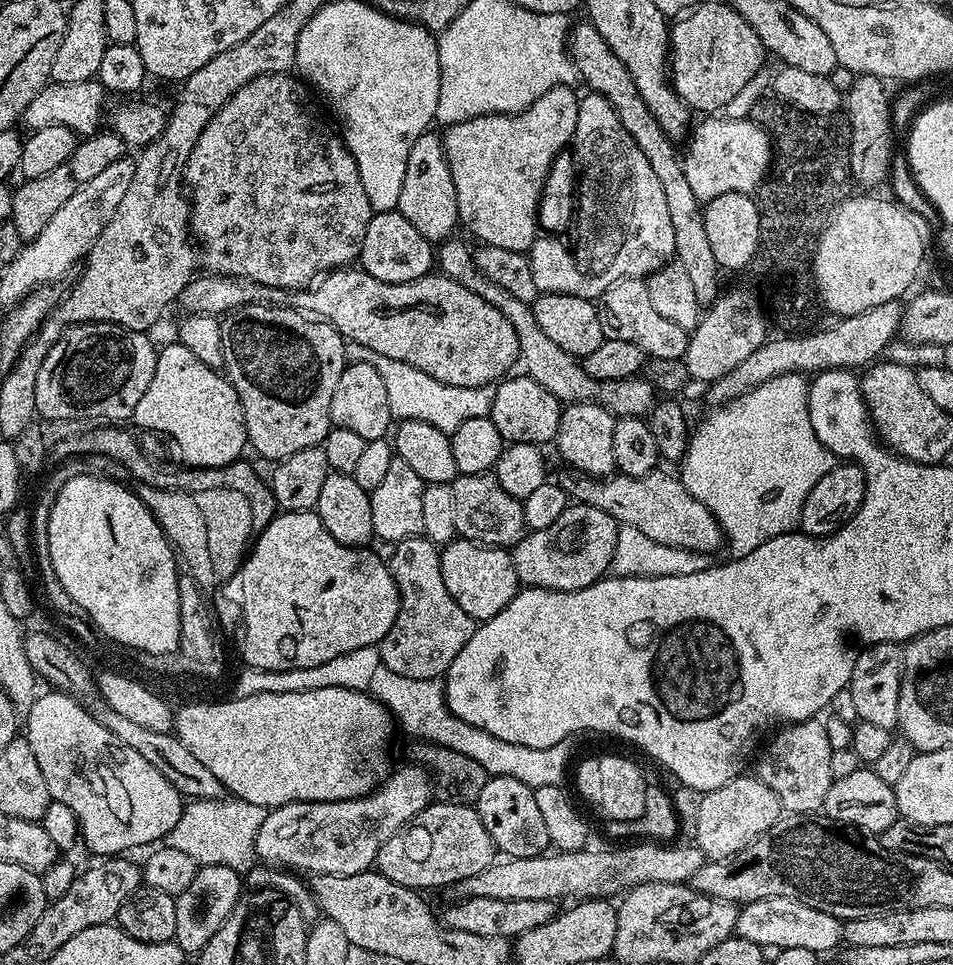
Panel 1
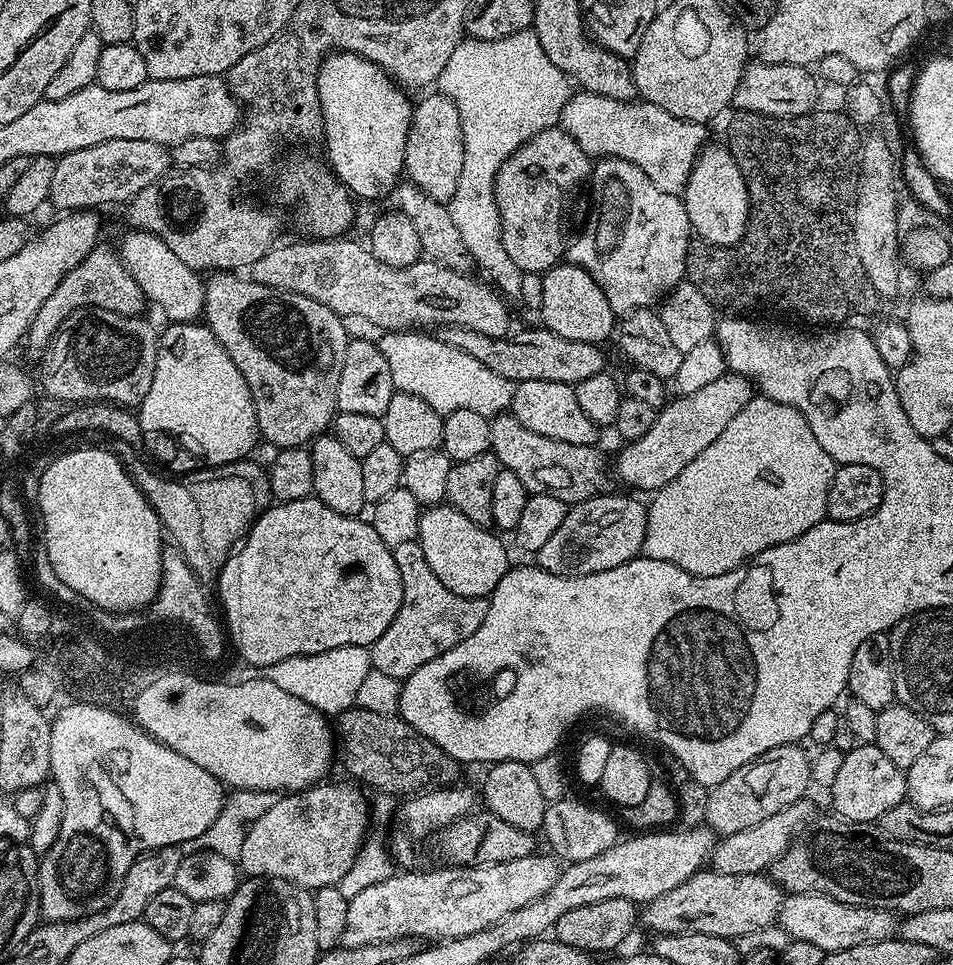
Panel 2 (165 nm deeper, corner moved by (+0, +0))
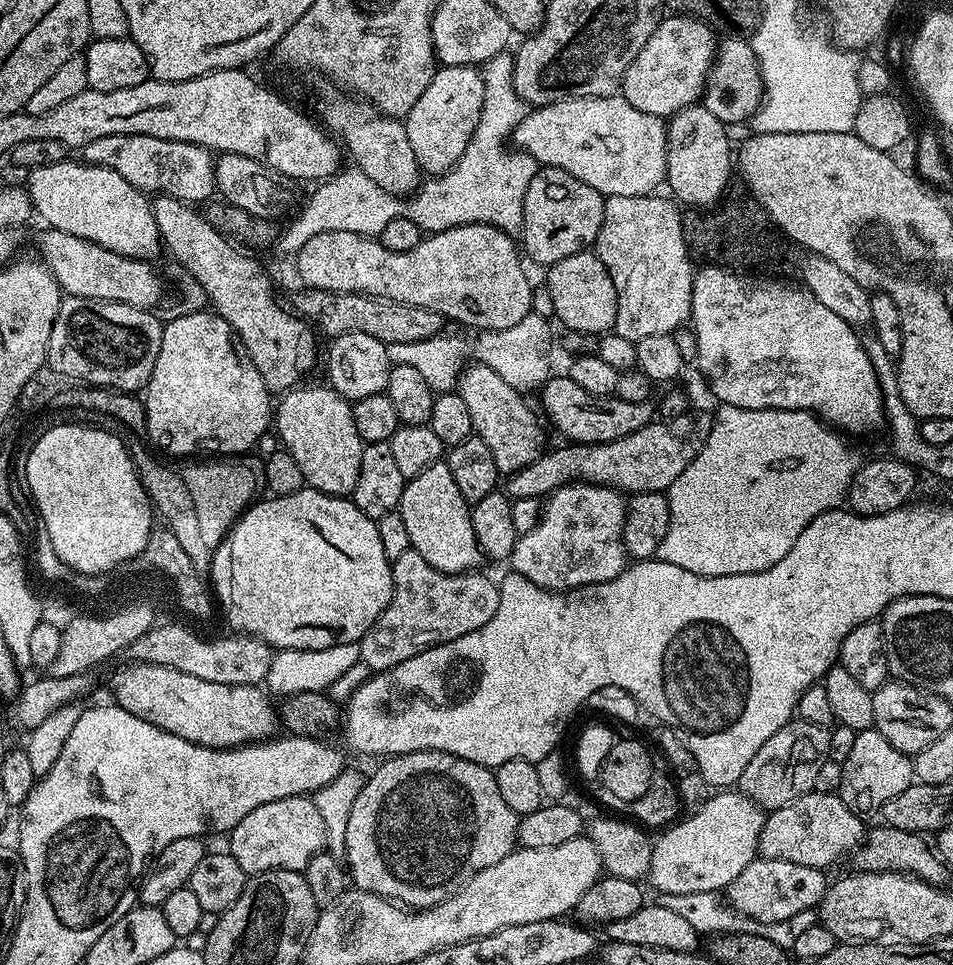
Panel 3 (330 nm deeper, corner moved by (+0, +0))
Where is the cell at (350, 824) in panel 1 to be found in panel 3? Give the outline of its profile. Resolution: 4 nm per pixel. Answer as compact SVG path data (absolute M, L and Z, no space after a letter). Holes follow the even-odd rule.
M287 796L266 802L266 806L258 806L258 810L250 810L250 814L246 814L246 818L242 818L242 822L232 828L227 840L227 851L246 874L279 868L303 873L307 863L318 853L325 851L326 829L322 814L318 814L315 799L308 796Z

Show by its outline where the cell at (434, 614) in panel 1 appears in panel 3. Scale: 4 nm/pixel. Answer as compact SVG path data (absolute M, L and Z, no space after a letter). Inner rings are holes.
M412 547L392 561L392 597L382 614L370 626L360 641L360 663L373 673L385 672L422 650L430 650L439 644L454 642L478 626L486 626L498 610L500 589L495 579L483 576L483 571L446 574L434 570L422 554Z

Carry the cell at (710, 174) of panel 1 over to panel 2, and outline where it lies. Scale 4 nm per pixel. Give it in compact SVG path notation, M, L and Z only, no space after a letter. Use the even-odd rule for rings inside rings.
M583 90L568 99L558 124L588 152L589 157L617 156L626 162L634 162L658 190L666 190L666 194L675 196L683 193L696 157L709 139L709 129L705 125L674 118L674 114L666 114L666 110L653 104L615 100Z

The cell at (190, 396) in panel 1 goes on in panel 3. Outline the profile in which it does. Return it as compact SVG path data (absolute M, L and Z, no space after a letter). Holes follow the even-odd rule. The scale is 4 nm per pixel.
M211 310L186 314L186 318L174 318L164 324L158 362L154 362L142 399L148 419L147 439L162 451L173 452L176 456L196 451L212 452L208 454L247 453L244 451L263 438L264 431L274 420L274 400L266 382L262 382L262 374L258 374L254 362L250 362L240 347L231 326Z

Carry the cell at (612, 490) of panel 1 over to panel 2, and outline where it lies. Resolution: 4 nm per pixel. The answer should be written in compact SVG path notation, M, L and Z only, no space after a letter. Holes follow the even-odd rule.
M501 414L492 420L492 446L490 451L500 459L501 469L518 474L529 493L550 494L569 506L599 496L605 491L608 476L604 464L596 457L597 449L591 444L571 444L546 438L526 430L511 414Z

